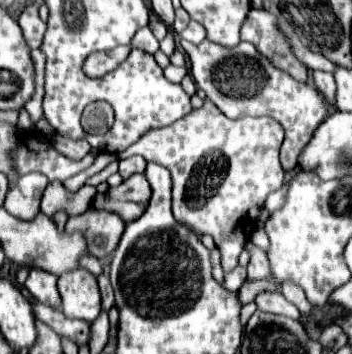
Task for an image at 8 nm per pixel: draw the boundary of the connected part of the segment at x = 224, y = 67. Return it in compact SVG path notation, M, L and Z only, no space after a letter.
M180 41L182 49L190 57L190 71L196 85L206 93L206 97L230 119L268 115L274 117L286 131L284 145L280 149L280 163L286 171L298 167L298 157L310 143L316 127L328 117L328 103L324 95L310 87L308 83L296 81L286 71L278 69L270 59L260 55L252 43L240 41L236 47L220 47L212 41L202 41L200 45Z

